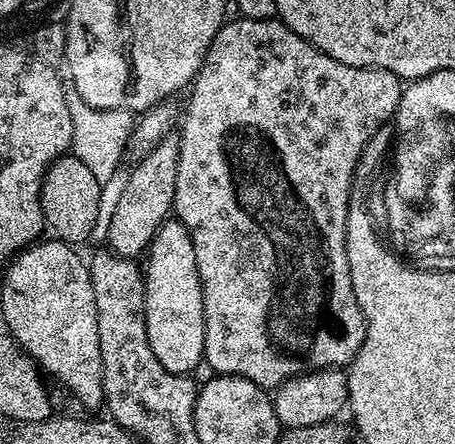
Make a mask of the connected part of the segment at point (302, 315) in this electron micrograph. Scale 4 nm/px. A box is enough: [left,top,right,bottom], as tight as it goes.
[173,17,405,391]

